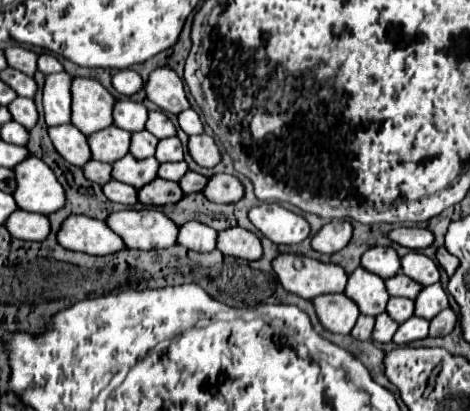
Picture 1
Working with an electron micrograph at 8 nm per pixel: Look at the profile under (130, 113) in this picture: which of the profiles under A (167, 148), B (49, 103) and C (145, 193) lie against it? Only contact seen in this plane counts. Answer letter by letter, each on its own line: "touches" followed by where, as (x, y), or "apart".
A: apart
B: apart
C: apart

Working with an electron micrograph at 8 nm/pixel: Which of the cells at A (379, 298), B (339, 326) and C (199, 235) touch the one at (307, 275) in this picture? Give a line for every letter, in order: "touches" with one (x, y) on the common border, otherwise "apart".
A: touches (346, 283)
B: touches (326, 293)
C: apart

